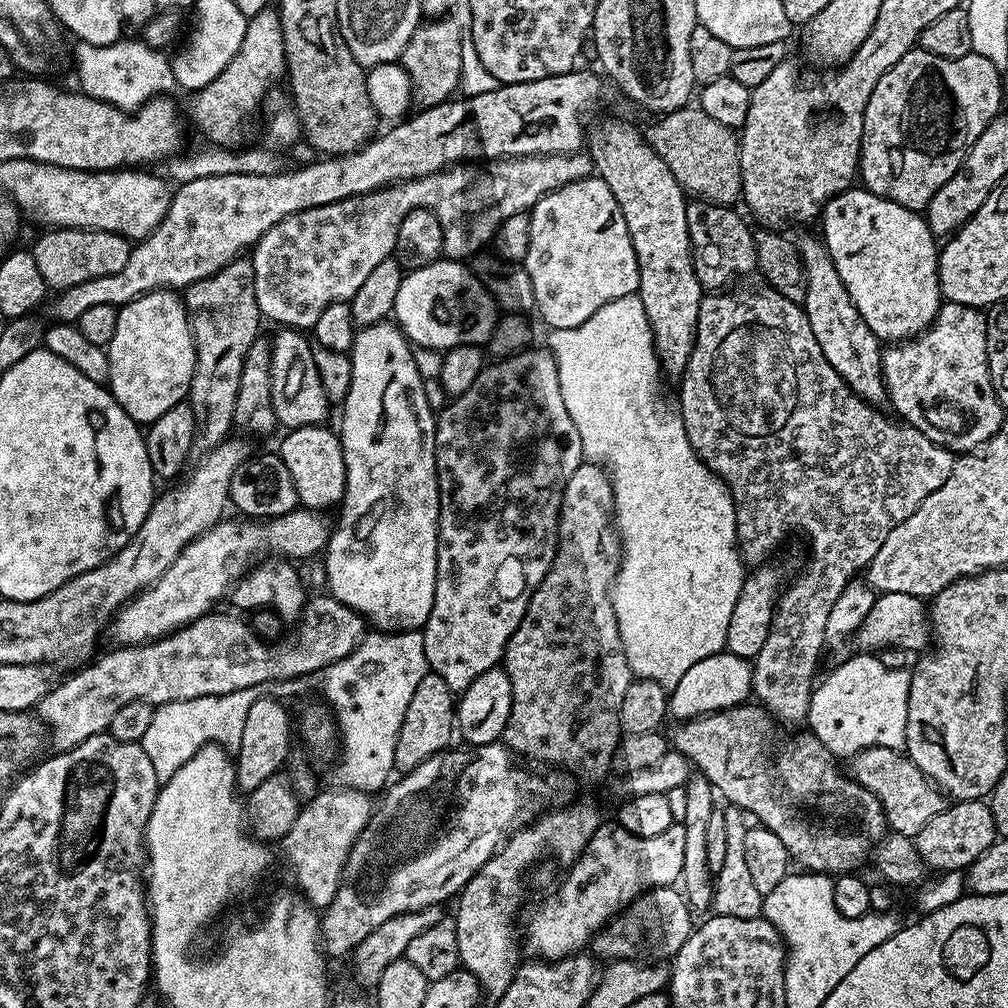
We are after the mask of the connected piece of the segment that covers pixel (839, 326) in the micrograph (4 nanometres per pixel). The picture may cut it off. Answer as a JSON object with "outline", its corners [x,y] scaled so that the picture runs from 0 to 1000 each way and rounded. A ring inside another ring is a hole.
{"outline":[[[798,234],[792,238],[792,249],[798,276],[796,305],[804,319],[804,327],[808,327],[812,343],[815,343],[815,351],[819,351],[819,359],[823,359],[823,363],[831,367],[833,374],[850,393],[866,403],[876,402],[879,390],[877,372],[873,370],[875,338],[865,330],[863,323],[859,323],[855,312],[851,312],[816,241],[811,235],[809,238],[806,234]]]}

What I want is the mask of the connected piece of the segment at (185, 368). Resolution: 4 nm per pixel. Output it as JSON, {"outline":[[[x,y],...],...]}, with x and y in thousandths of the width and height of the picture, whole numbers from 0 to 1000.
{"outline":[[[171,288],[146,290],[118,307],[113,335],[105,346],[109,359],[105,384],[131,417],[146,423],[161,415],[169,403],[184,400],[194,362],[190,322],[182,297]]]}

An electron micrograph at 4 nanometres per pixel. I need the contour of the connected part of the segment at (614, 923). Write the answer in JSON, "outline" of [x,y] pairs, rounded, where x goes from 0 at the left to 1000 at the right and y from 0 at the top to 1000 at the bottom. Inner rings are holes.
{"outline":[[[674,880],[647,881],[637,886],[618,905],[607,910],[593,926],[593,935],[585,940],[586,947],[599,954],[608,952],[634,952],[647,954],[651,948],[670,949],[671,943],[685,931],[688,920],[688,907],[679,894]]]}

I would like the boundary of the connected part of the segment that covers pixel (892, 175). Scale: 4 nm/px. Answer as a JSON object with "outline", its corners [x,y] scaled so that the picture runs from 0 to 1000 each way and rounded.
{"outline":[[[913,47],[895,57],[867,85],[855,121],[851,179],[861,189],[906,208],[920,207],[923,196],[954,165],[970,133],[993,110],[993,68],[961,52],[954,58],[931,58]]]}

